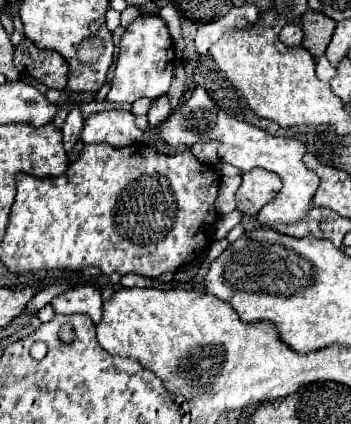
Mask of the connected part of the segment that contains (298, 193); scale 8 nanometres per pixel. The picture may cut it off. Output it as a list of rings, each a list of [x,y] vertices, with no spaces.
[[[195,88],[195,92],[191,94],[191,98],[187,102],[183,102],[159,128],[161,138],[167,144],[173,146],[191,146],[201,142],[209,142],[209,140],[221,140],[221,148],[219,148],[219,156],[223,160],[227,160],[229,164],[237,166],[241,172],[249,172],[255,166],[265,168],[269,172],[275,172],[281,176],[283,180],[283,188],[281,192],[255,216],[259,222],[259,228],[265,230],[275,230],[275,224],[293,224],[299,222],[301,218],[305,218],[305,214],[309,212],[309,208],[313,208],[313,194],[317,192],[317,184],[319,178],[317,174],[309,172],[307,166],[303,166],[303,156],[305,156],[305,144],[295,140],[295,138],[281,138],[281,136],[271,136],[243,120],[237,118],[229,118],[229,116],[221,116],[217,114],[217,106],[211,104],[205,96],[203,88]]]

